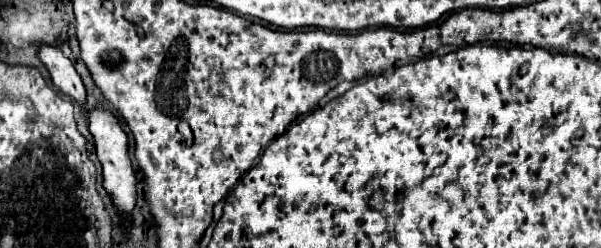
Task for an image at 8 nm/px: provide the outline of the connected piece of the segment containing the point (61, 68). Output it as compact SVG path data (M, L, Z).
M42 45L38 49L38 59L46 65L46 69L48 69L50 77L52 77L52 83L60 91L64 91L66 95L74 97L80 103L86 101L86 91L84 91L80 75L76 73L72 61L68 57L64 57L64 53L58 47Z

